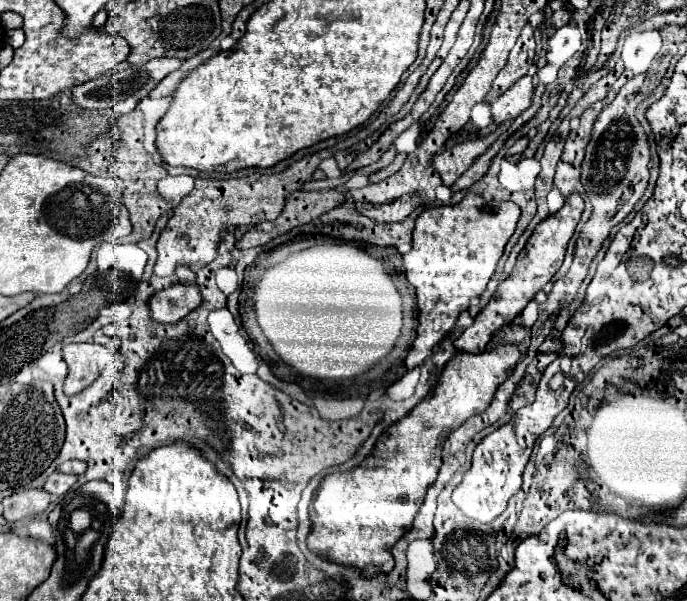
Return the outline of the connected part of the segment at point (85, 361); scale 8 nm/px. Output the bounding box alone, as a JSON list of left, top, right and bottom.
[63,344,115,396]

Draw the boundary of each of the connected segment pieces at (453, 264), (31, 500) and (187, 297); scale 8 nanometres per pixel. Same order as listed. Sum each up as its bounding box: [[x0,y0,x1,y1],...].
[[403,192,519,370],[3,490,51,522],[147,282,201,324]]

